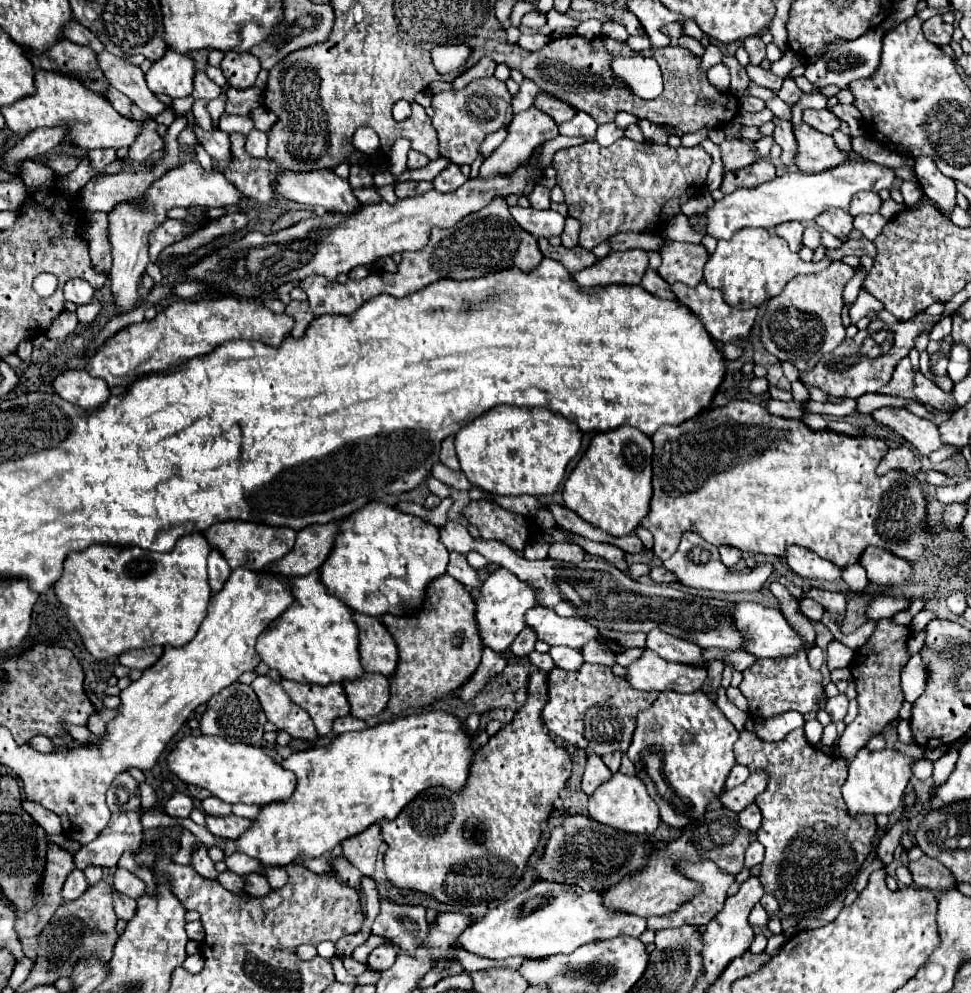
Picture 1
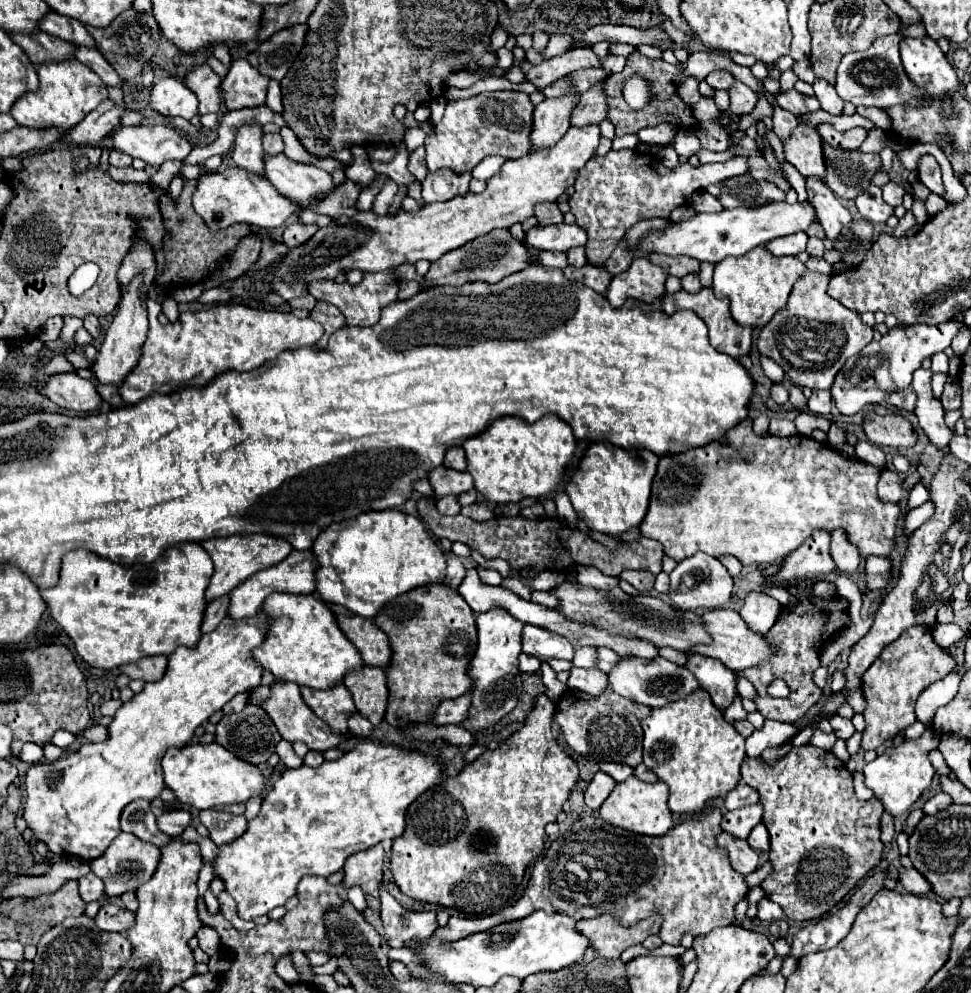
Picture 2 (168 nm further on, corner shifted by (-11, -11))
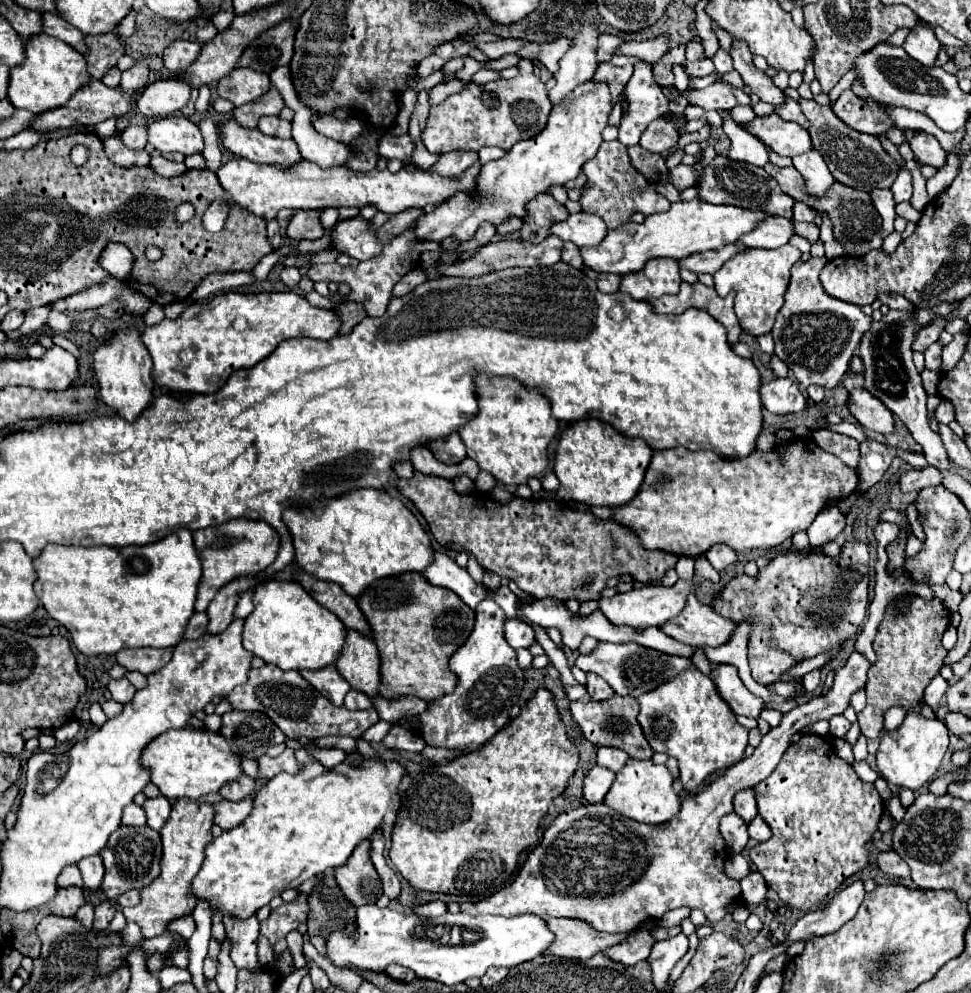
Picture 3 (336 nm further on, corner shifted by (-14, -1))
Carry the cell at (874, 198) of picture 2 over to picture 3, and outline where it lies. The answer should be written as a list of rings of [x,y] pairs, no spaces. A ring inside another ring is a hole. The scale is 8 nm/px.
[[[871,190],[871,198],[873,204],[877,208],[877,212],[883,218],[883,228],[881,228],[881,238],[887,238],[895,228],[893,228],[893,220],[895,220],[895,200],[893,194],[889,190]]]

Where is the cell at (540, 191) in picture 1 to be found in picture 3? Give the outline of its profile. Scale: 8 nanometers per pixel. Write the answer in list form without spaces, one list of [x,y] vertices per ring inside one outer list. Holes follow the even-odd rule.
[[[539,194],[535,196],[527,206],[527,214],[521,218],[523,226],[519,230],[521,238],[531,242],[531,244],[539,244],[543,242],[551,232],[549,228],[555,222],[567,220],[569,212],[563,204],[559,204],[557,200],[553,200],[551,194]]]

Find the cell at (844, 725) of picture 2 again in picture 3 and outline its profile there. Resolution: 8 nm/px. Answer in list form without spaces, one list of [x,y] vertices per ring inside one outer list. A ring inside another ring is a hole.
[[[835,716],[835,718],[829,720],[829,734],[833,738],[843,738],[849,728],[851,728],[851,724],[847,722],[845,716]]]

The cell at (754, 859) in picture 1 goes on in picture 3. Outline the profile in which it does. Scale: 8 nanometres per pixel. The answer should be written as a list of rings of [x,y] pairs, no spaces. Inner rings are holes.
[[[731,854],[725,862],[725,874],[733,880],[741,880],[749,874],[749,862],[741,854]]]

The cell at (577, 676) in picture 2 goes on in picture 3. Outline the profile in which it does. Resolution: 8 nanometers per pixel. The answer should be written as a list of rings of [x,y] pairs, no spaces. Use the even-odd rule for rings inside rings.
[[[587,674],[587,692],[589,692],[589,696],[591,696],[593,700],[597,700],[597,702],[605,702],[605,700],[609,700],[609,698],[615,694],[615,692],[605,684],[603,678],[591,676],[591,674]]]

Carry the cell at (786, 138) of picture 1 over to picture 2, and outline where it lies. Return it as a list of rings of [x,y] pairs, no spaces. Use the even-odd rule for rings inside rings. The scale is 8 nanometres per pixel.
[[[766,92],[766,98],[768,98],[768,100],[770,100],[770,104],[774,106],[774,114],[772,114],[774,132],[776,132],[776,136],[784,142],[784,140],[788,140],[788,138],[790,138],[792,130],[798,126],[798,120],[796,120],[796,116],[794,116],[792,112],[788,112],[788,110],[784,110],[784,108],[776,106],[776,102],[772,100],[772,94],[770,94],[770,92]]]

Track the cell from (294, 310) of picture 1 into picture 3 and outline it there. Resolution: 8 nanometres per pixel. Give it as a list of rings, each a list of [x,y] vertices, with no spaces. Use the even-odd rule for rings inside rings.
[[[347,302],[347,304],[339,304],[337,308],[335,308],[335,312],[339,314],[339,318],[343,320],[343,326],[341,326],[341,330],[339,330],[339,334],[349,334],[365,316],[367,316],[367,312],[365,312],[365,308],[361,306],[361,304],[357,304],[357,302]]]

